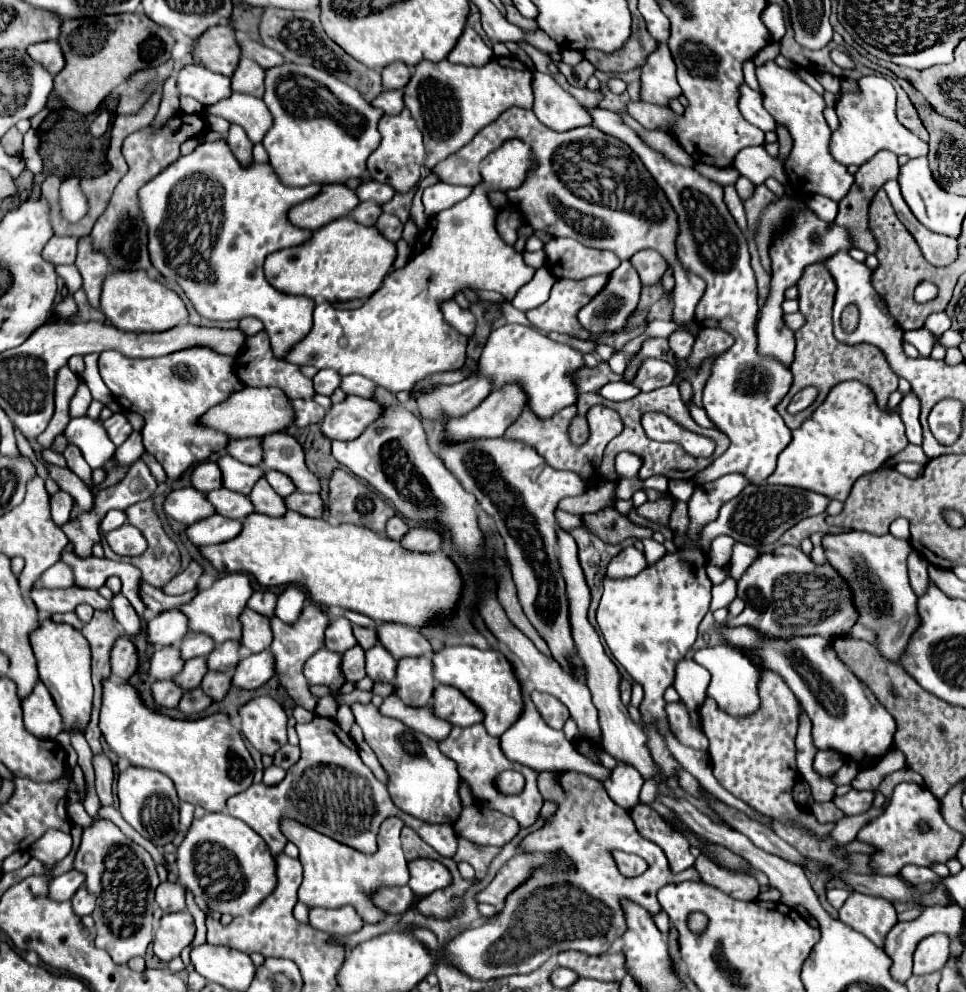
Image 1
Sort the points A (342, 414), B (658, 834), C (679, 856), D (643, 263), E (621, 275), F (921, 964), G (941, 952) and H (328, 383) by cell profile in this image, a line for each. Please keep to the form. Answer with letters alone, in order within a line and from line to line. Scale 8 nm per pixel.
A
B C
D
E
F G
H

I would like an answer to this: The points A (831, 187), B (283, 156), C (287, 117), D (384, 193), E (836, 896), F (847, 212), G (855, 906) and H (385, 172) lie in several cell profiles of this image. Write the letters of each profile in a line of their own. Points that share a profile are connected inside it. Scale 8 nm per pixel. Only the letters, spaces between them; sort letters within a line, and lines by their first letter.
A
B C
D
E
F
G
H

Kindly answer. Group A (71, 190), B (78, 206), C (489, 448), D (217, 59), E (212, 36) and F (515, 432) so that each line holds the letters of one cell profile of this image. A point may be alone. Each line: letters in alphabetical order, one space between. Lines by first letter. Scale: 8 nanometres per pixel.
A B
C
D E
F

